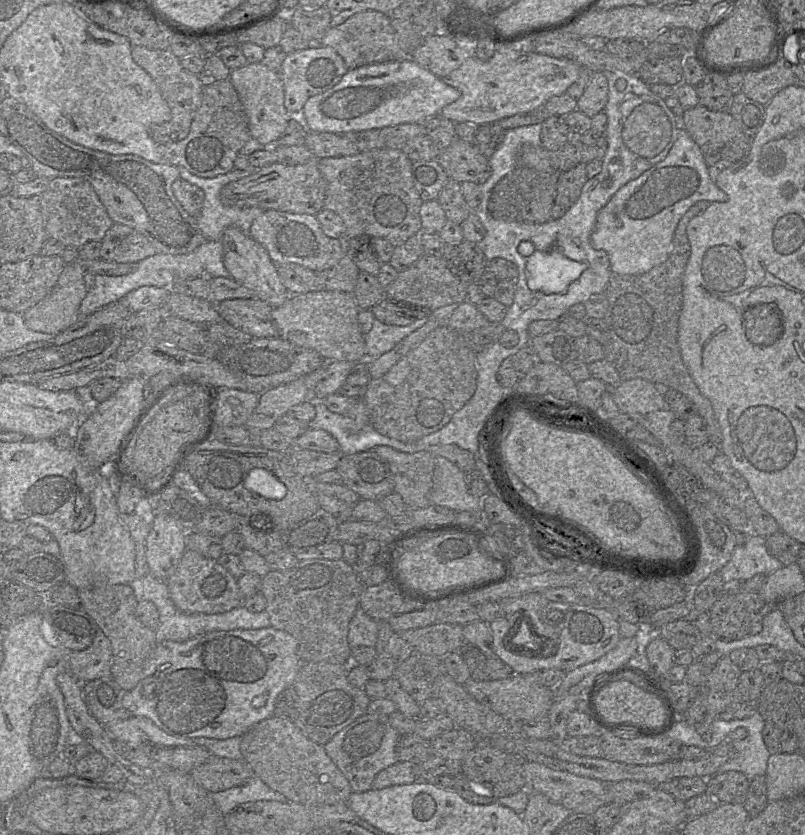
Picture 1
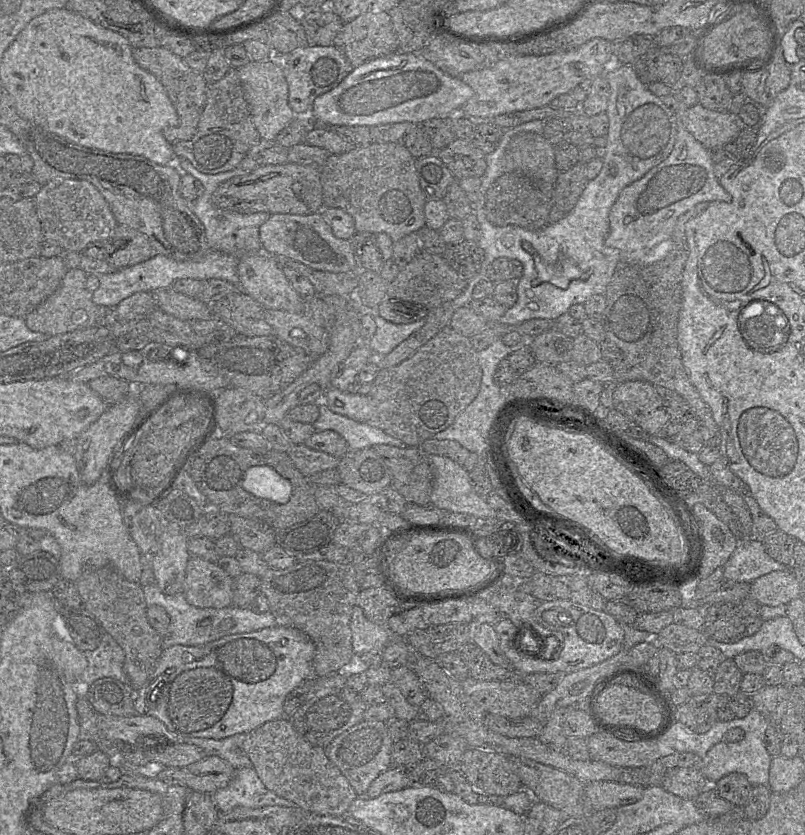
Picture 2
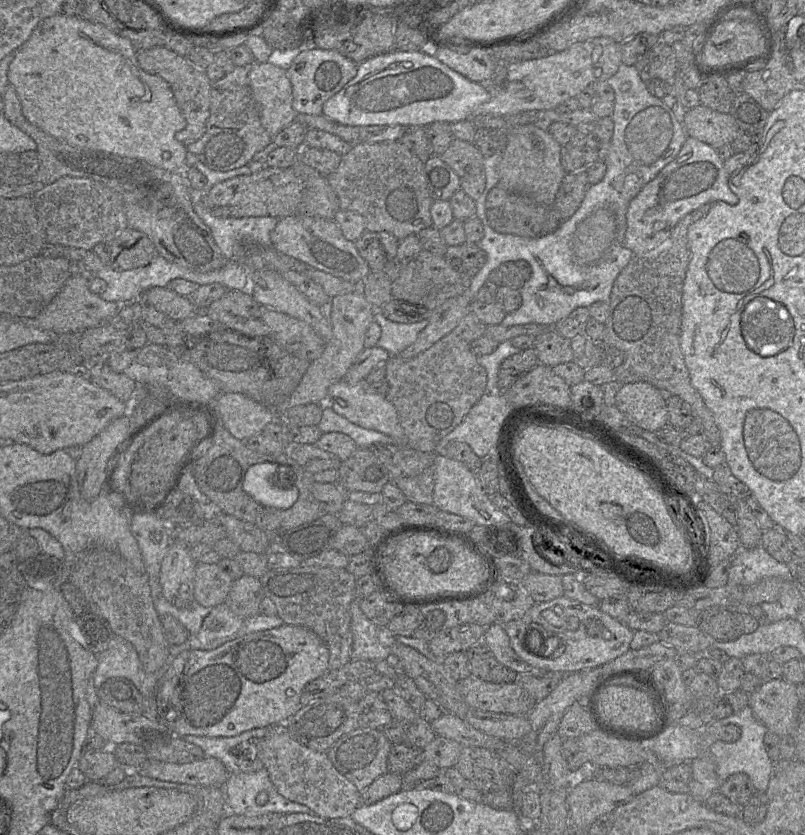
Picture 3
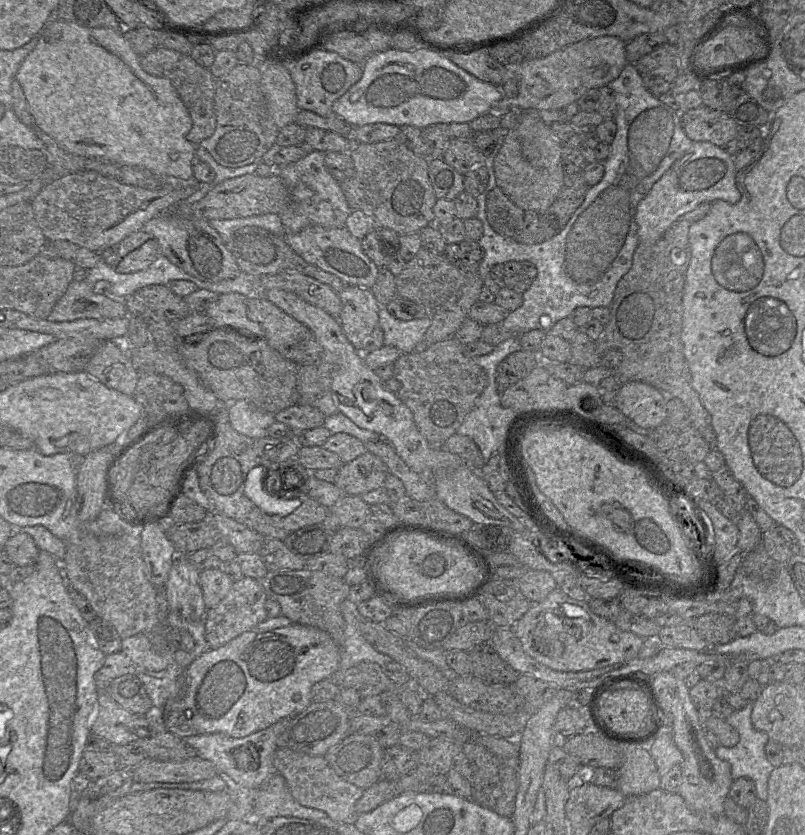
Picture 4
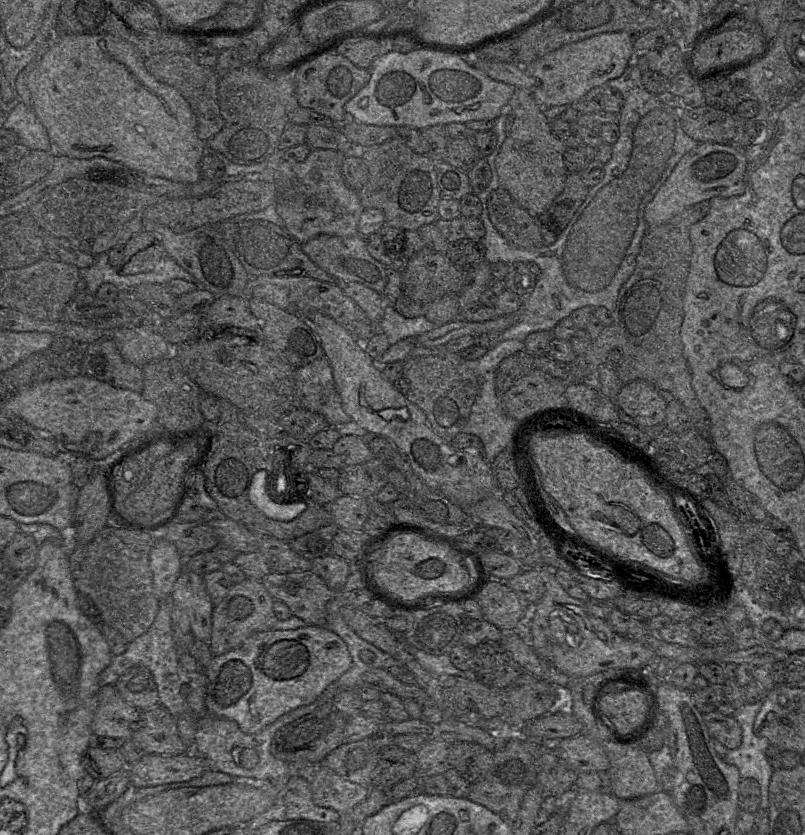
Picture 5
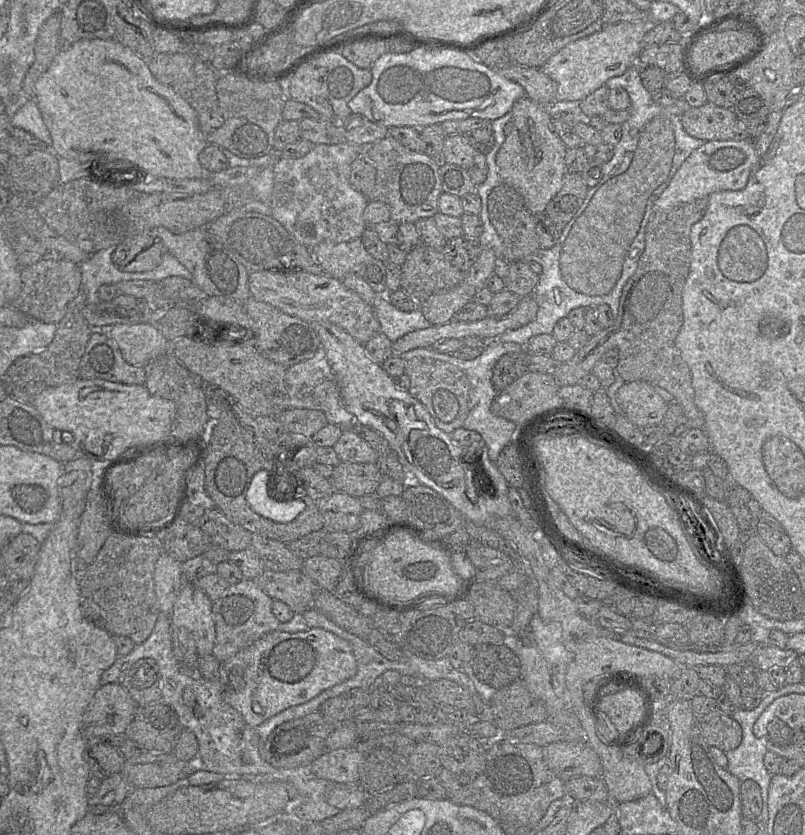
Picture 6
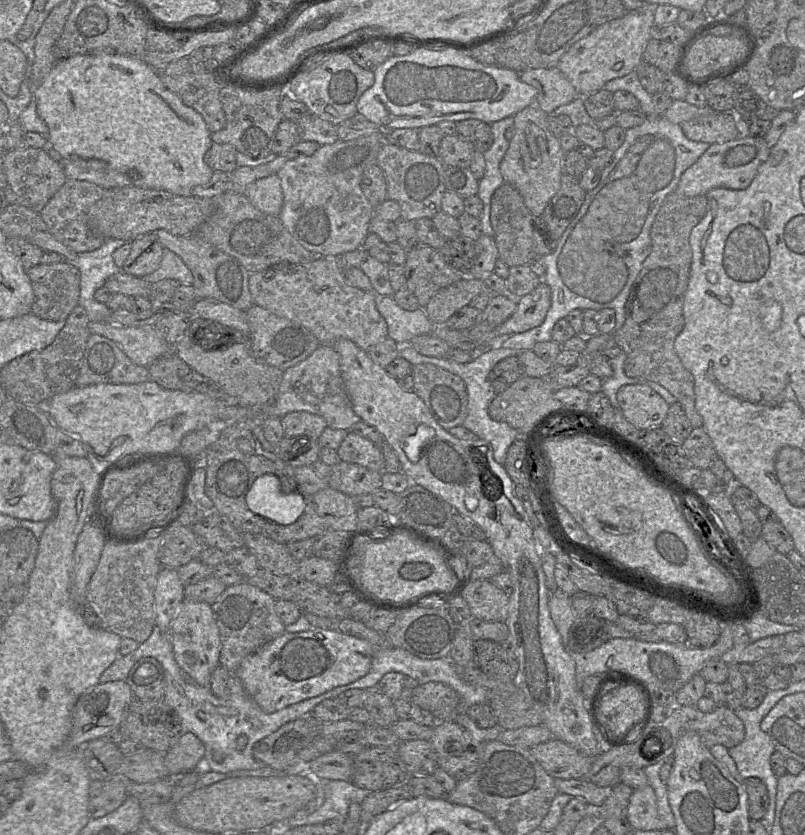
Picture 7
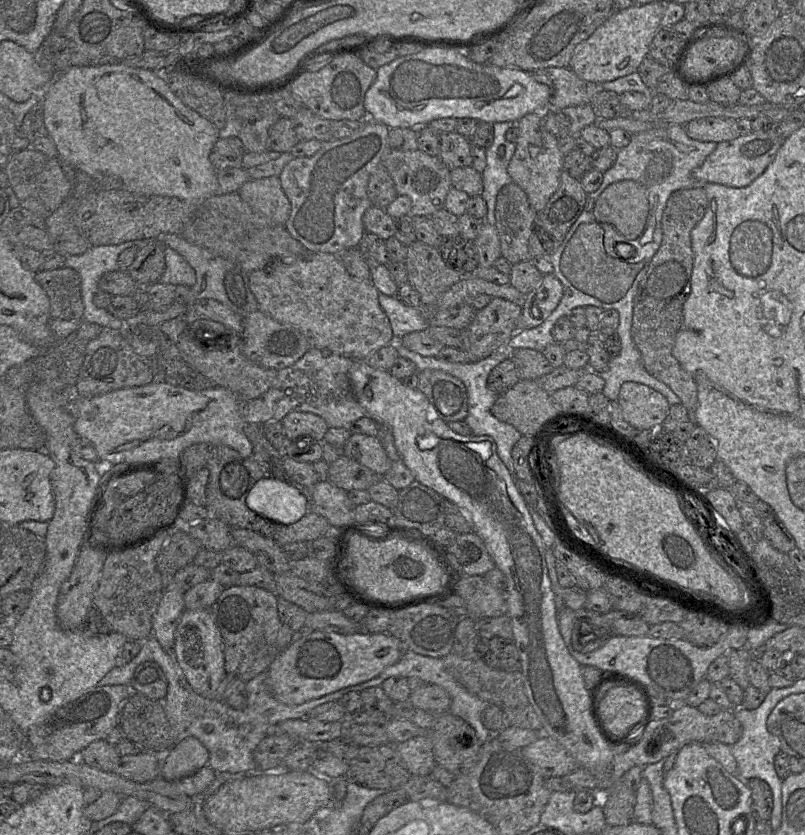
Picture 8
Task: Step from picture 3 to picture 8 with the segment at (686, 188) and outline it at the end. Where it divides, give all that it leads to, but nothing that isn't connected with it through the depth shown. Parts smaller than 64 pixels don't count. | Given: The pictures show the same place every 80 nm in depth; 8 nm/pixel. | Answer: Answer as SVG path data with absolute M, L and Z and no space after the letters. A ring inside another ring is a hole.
M777 125L764 132L751 132L736 139L717 143L715 150L705 159L703 164L695 168L693 177L702 183L716 183L728 187L746 187L760 176L774 159L783 144L784 138Z

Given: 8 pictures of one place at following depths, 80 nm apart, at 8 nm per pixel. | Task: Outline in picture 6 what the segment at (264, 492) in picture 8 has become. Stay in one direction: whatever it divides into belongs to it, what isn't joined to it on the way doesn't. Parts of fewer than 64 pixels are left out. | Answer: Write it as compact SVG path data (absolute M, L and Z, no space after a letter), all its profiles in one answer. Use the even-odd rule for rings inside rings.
M266 470L257 472L247 490L247 502L258 515L276 523L292 521L305 508L306 504L301 498L289 500L280 497L272 498L268 490L269 473Z

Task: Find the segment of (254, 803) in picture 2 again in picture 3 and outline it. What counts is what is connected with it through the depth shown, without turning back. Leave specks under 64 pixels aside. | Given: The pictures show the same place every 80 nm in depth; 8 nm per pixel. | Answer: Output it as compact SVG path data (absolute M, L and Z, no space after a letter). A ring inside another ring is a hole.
M266 769L231 774L224 785L228 813L244 816L314 814L308 807L283 797Z

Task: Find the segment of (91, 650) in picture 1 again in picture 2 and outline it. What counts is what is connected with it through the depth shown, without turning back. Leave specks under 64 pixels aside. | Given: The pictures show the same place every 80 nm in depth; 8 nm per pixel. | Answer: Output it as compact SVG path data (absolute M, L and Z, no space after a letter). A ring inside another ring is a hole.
M107 632L95 650L83 653L88 666L81 676L81 684L90 685L100 678L113 678L129 684L124 671L125 652Z

